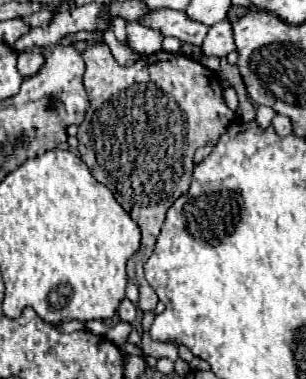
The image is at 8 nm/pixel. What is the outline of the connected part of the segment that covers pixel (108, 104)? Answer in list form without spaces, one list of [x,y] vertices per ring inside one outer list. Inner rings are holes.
[[[99,44],[99,46],[87,48],[83,52],[83,58],[87,64],[83,84],[89,96],[89,110],[85,114],[85,120],[79,124],[79,132],[77,132],[79,154],[83,162],[89,166],[95,180],[105,184],[113,192],[113,196],[119,200],[123,210],[141,228],[141,246],[127,262],[127,276],[129,276],[129,282],[133,282],[139,288],[139,302],[137,302],[139,308],[143,312],[155,312],[157,294],[143,276],[143,264],[153,254],[155,240],[165,220],[165,212],[179,196],[183,196],[189,190],[195,150],[199,146],[205,146],[207,142],[215,144],[219,136],[225,132],[225,128],[233,122],[235,112],[227,108],[223,100],[223,90],[217,74],[185,54],[171,54],[161,50],[151,56],[141,56],[131,66],[121,66],[113,58],[109,46]]]

